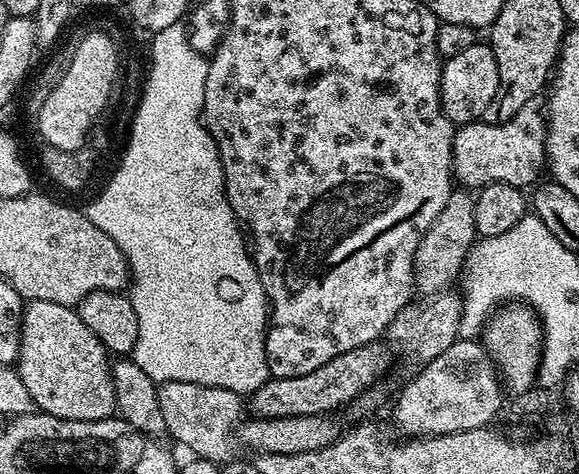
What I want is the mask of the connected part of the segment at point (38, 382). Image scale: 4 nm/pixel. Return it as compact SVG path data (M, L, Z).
M34 300L24 307L20 315L20 357L18 373L26 392L36 401L36 410L58 416L71 422L97 422L117 413L112 362L108 349L86 324L77 316L75 309L62 304L50 304L50 300Z

